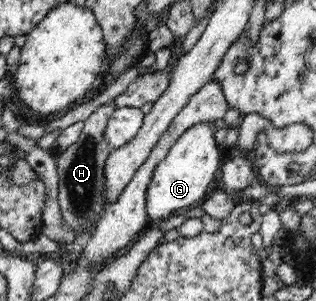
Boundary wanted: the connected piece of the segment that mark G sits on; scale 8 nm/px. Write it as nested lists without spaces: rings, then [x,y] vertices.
[[[223,119],[195,123],[170,146],[166,157],[156,166],[147,190],[145,209],[150,220],[164,221],[202,202],[216,171],[220,169],[220,151],[214,133],[224,124]]]

